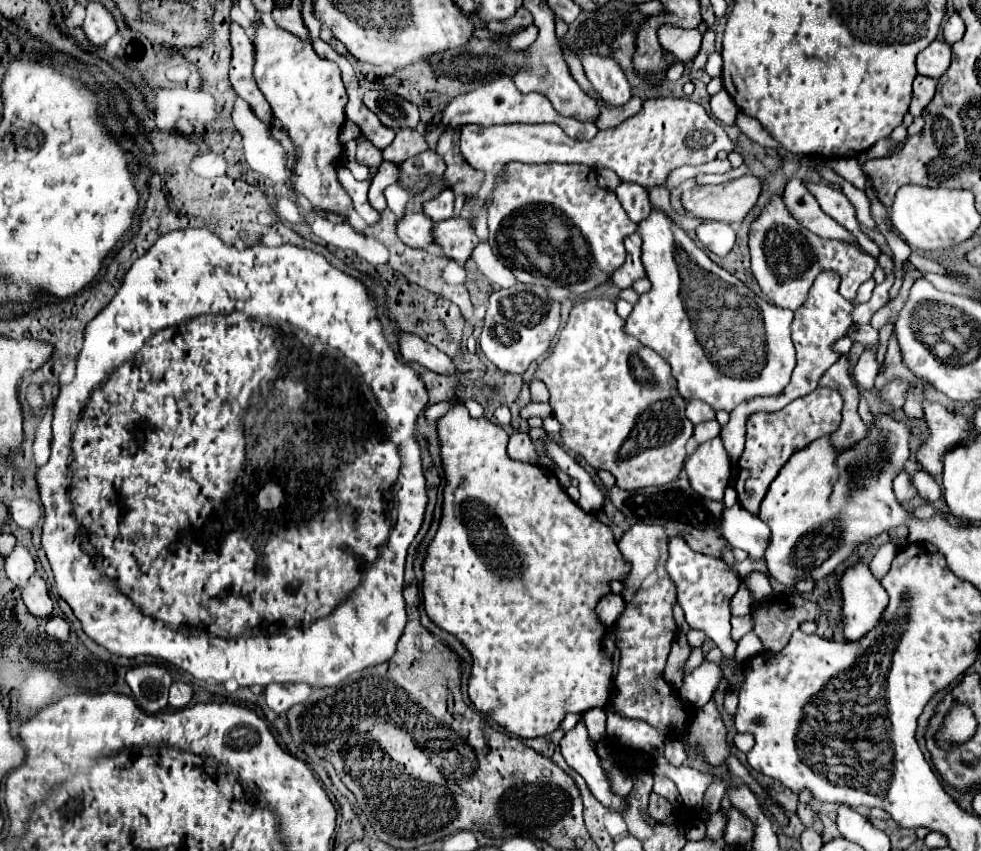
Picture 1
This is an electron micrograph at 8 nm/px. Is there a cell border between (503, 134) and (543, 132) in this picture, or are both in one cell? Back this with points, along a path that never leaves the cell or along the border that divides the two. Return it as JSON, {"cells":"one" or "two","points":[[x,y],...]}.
{"cells":"one","points":[[523,130]]}

